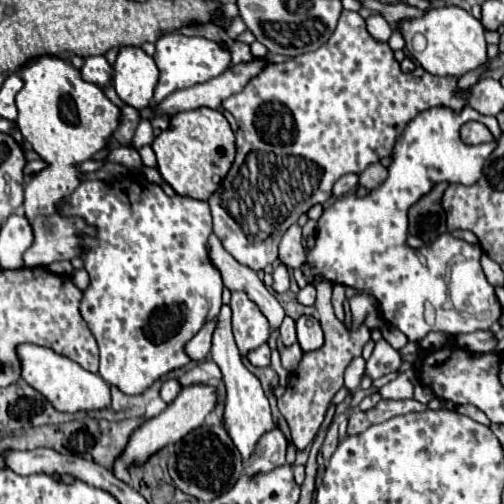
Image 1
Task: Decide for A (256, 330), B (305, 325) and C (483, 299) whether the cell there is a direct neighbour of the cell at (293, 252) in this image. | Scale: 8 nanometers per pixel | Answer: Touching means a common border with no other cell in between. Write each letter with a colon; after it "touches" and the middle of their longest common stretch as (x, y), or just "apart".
A: apart
B: apart
C: touches (306, 258)

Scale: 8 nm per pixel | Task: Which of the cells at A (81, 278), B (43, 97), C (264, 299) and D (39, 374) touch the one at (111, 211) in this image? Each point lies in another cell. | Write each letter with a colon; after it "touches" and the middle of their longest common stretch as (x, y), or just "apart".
A: touches (86, 271)
B: touches (69, 196)
C: touches (212, 264)
D: touches (103, 379)

